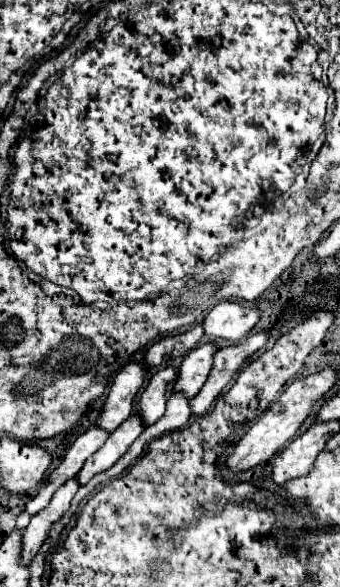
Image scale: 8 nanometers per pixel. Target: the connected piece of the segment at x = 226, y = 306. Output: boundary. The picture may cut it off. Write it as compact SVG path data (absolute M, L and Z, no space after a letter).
M221 301L205 317L203 329L211 339L239 341L259 321L259 309L255 305L243 305L239 301Z

